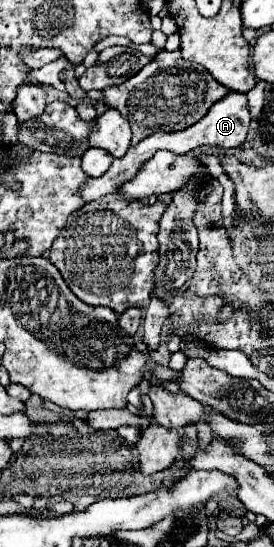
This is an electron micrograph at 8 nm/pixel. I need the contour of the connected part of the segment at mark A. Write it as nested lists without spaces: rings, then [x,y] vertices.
[[[229,93],[223,99],[219,99],[209,109],[209,113],[201,121],[191,125],[189,129],[183,129],[183,131],[177,131],[177,133],[159,131],[159,133],[153,133],[147,139],[139,141],[135,147],[131,147],[127,151],[127,155],[123,159],[115,159],[103,177],[87,181],[81,187],[81,197],[85,197],[85,201],[93,201],[93,199],[99,199],[99,197],[103,197],[107,193],[113,193],[129,177],[137,175],[137,169],[141,169],[141,163],[149,161],[149,157],[153,157],[159,149],[167,149],[171,153],[183,155],[183,153],[189,153],[189,151],[193,151],[197,147],[219,147],[219,149],[239,147],[239,145],[245,143],[245,137],[247,137],[247,131],[249,131],[249,123],[251,123],[251,117],[249,117],[249,109],[247,109],[247,97],[243,93]]]

